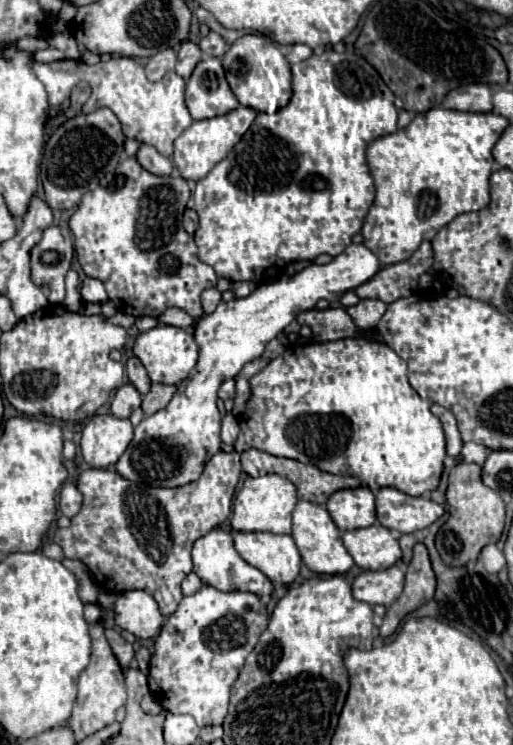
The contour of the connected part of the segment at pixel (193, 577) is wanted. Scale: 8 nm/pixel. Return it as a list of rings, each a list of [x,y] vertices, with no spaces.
[[[190,573],[190,575],[186,575],[186,579],[182,581],[182,595],[192,595],[192,593],[196,593],[200,587],[202,587],[202,581],[198,579],[198,575],[196,575],[196,573]]]

